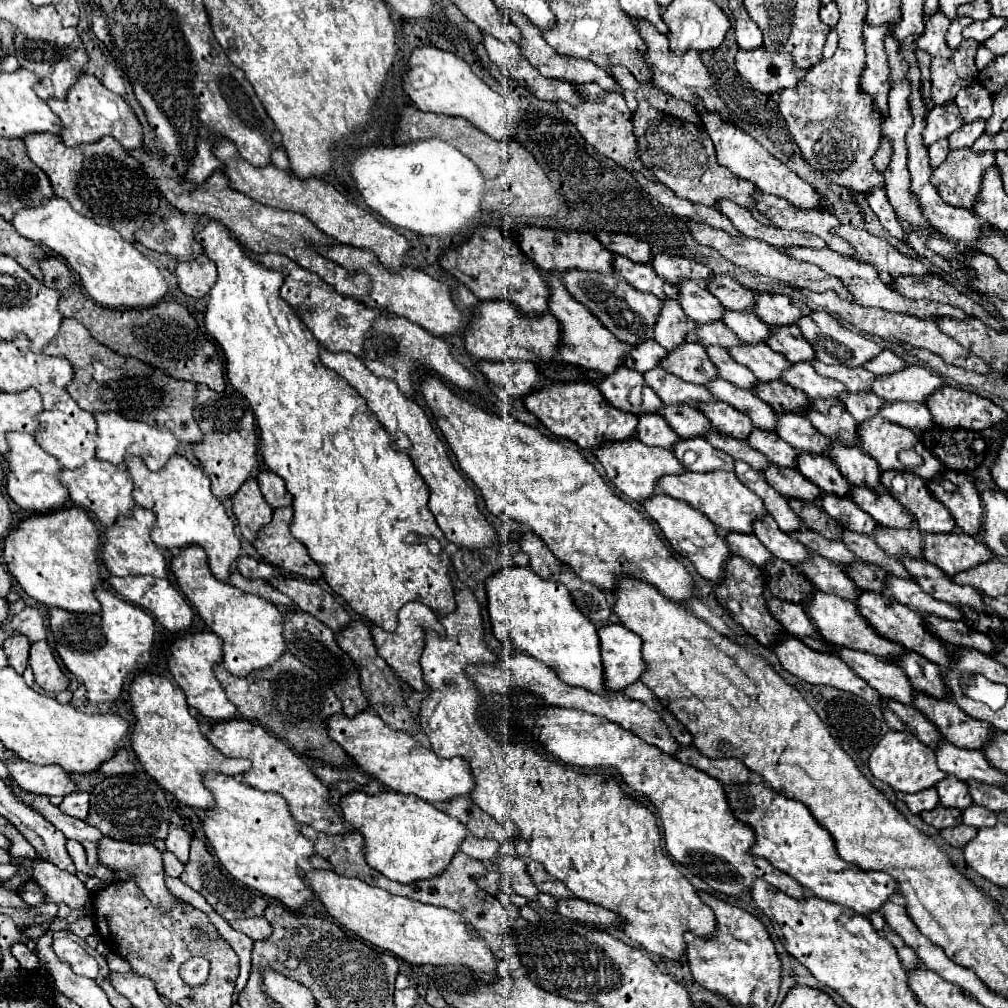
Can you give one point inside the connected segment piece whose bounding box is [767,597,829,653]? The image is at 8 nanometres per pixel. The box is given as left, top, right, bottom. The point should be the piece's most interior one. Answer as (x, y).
(793, 618)

